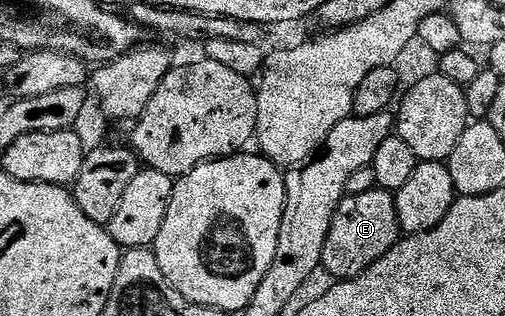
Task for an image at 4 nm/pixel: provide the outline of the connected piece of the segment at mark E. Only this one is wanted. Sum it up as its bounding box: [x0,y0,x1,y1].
[321,186,400,278]

